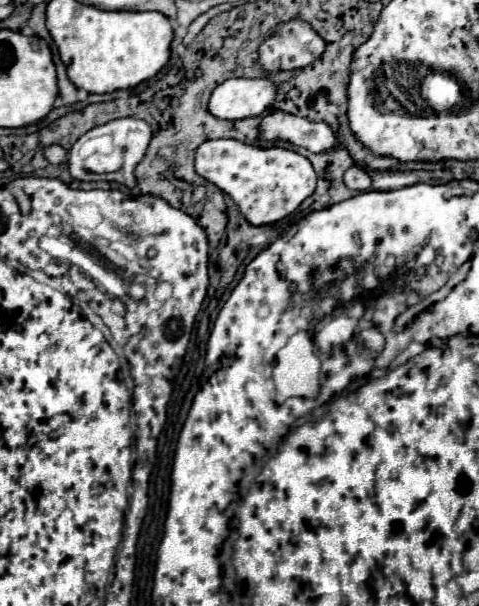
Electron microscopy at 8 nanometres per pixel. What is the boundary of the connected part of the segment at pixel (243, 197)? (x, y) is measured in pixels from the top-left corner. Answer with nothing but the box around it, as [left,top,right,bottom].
[195,139,317,226]

